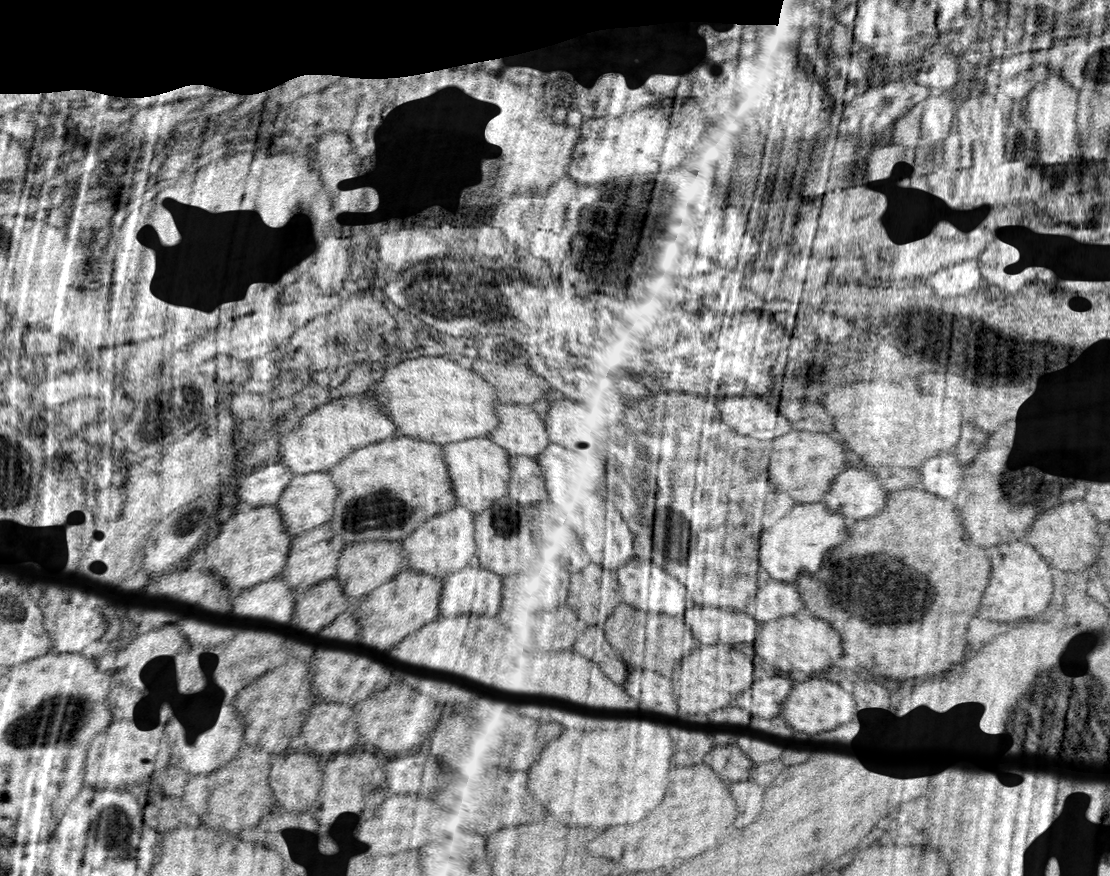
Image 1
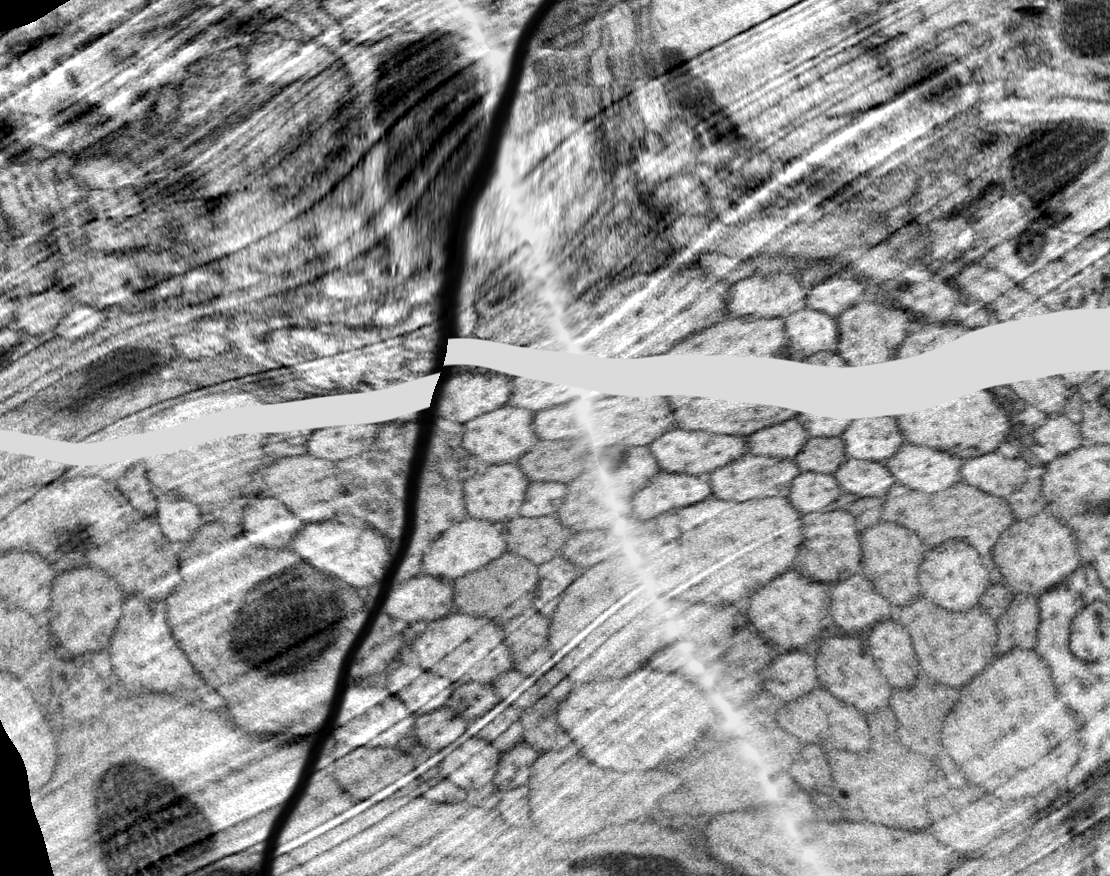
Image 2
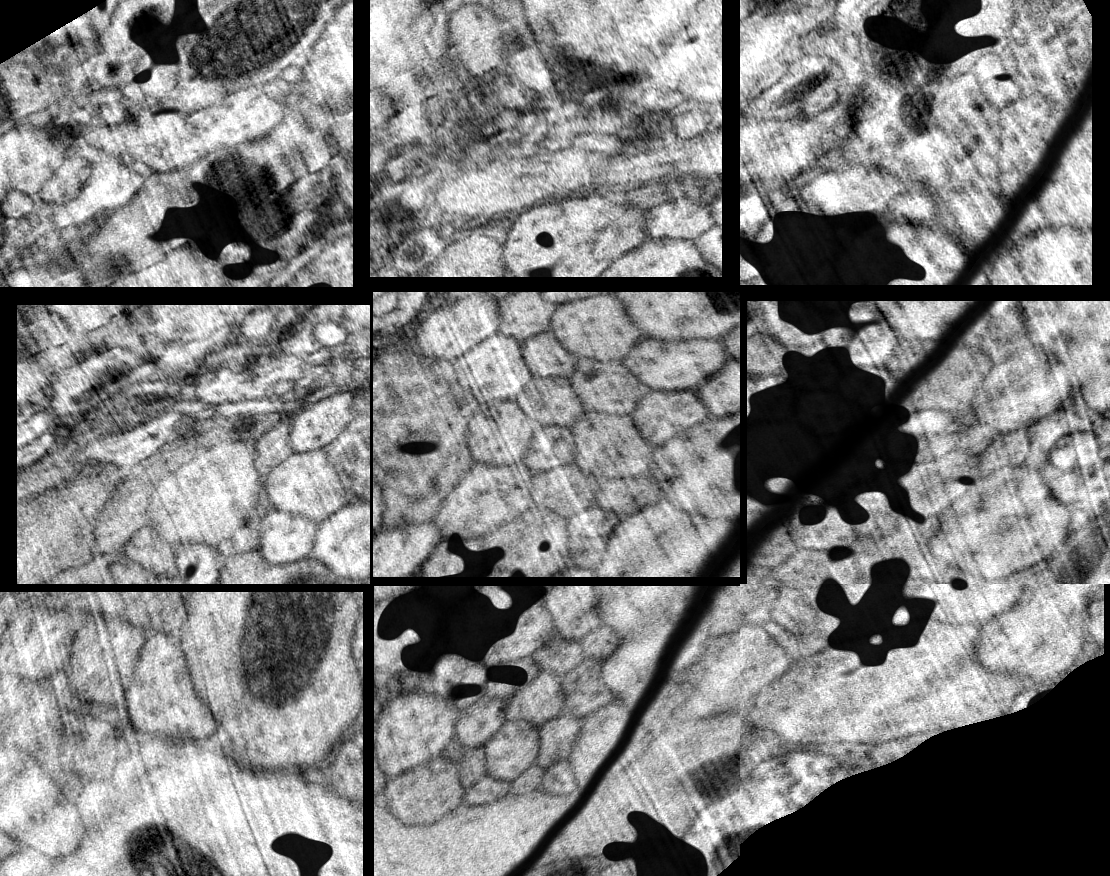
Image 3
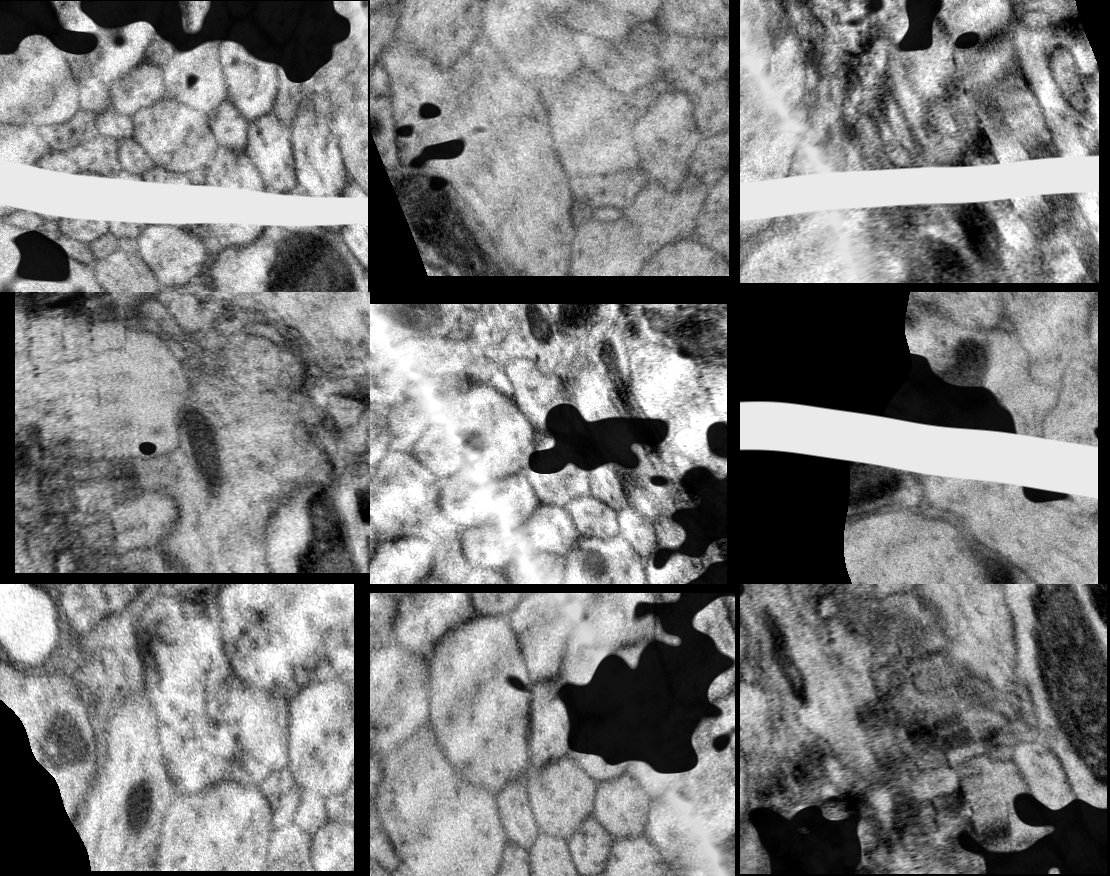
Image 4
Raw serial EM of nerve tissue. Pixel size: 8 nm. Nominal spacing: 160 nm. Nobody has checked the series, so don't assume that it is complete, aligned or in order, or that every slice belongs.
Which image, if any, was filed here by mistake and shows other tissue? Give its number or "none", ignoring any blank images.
none

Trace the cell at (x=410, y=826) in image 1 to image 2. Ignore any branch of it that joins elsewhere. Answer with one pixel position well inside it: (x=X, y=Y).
(x=825, y=720)

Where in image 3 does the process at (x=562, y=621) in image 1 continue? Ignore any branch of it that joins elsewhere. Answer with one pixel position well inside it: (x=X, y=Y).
(x=622, y=497)

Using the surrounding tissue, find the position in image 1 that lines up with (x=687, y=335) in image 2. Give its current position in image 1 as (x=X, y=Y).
(x=398, y=437)

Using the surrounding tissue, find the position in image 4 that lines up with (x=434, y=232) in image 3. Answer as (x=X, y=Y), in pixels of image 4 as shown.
(x=796, y=735)

